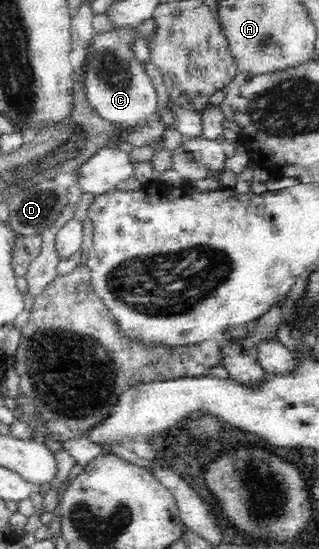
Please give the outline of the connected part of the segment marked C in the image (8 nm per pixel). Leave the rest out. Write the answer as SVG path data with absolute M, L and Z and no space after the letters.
M115 29L94 33L86 51L85 87L89 103L96 112L114 126L121 125L125 129L152 121L159 108L157 90L147 76L143 62L133 58Z

